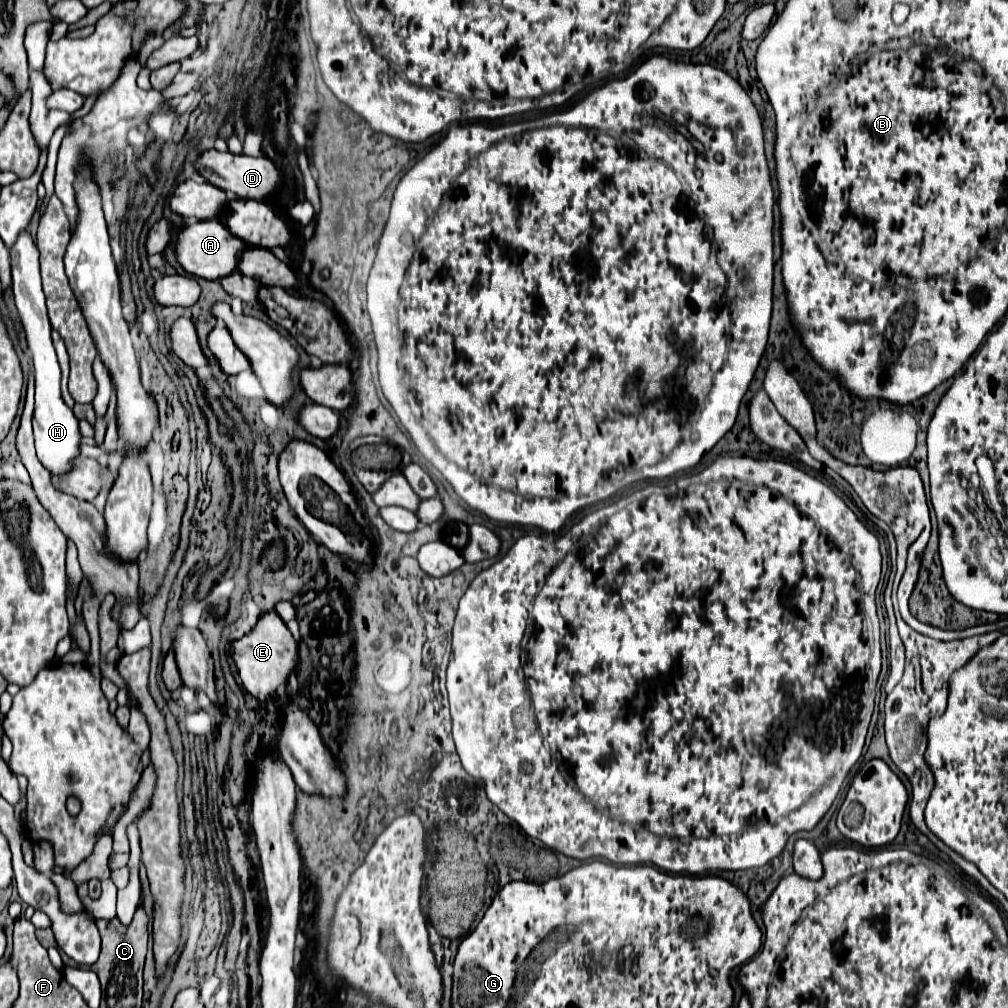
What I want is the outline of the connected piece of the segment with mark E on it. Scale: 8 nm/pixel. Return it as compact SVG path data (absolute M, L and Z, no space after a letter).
M265 613L251 633L233 641L231 657L237 665L243 687L259 701L271 699L299 669L299 643L277 613Z

